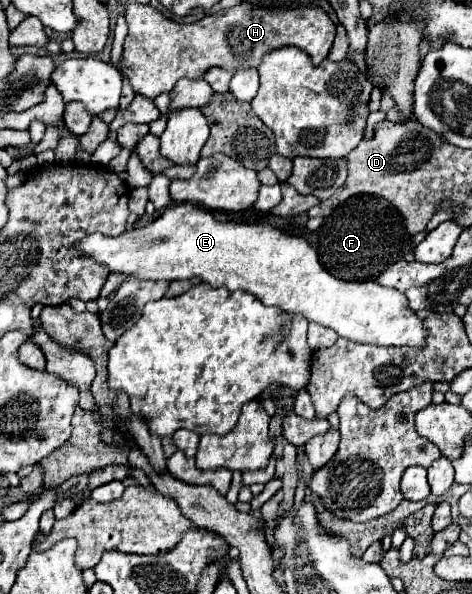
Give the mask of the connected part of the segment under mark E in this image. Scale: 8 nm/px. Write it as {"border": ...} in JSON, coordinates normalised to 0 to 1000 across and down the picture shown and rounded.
{"border":[[[360,343],[347,357],[318,374],[314,380],[267,387],[246,401],[229,401],[220,394],[191,394],[174,401],[157,418],[212,444],[220,444],[233,458],[263,461],[271,468],[301,471],[394,471],[419,465],[428,475],[449,485],[479,481],[487,492],[517,488],[555,505],[559,515],[589,515],[614,529],[640,529],[653,542],[674,542],[712,556],[725,569],[763,576],[763,579],[801,579],[801,582],[903,582],[900,569],[907,557],[896,551],[894,539],[869,525],[864,505],[856,495],[835,485],[805,481],[797,471],[771,475],[733,475],[708,468],[691,458],[678,441],[669,421],[640,401],[606,394],[572,377],[500,377],[500,374],[462,374],[445,354],[407,343]]]}

